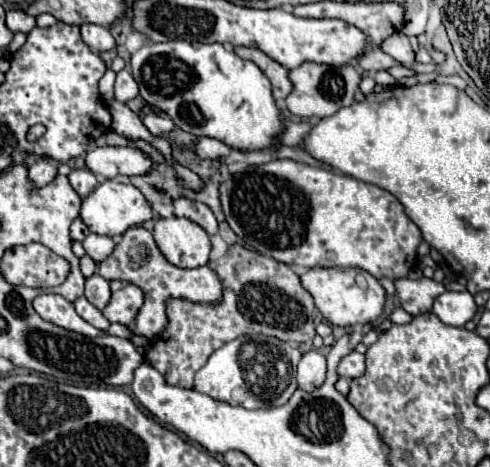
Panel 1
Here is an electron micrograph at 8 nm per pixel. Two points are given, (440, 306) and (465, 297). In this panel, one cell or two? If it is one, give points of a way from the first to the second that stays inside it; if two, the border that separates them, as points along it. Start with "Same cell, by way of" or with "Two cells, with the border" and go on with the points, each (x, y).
Same cell, by way of (447, 316)

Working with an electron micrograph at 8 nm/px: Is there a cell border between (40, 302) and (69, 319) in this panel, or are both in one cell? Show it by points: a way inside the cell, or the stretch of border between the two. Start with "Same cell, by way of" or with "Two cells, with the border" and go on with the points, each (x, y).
Same cell, by way of (52, 303), (62, 317)

